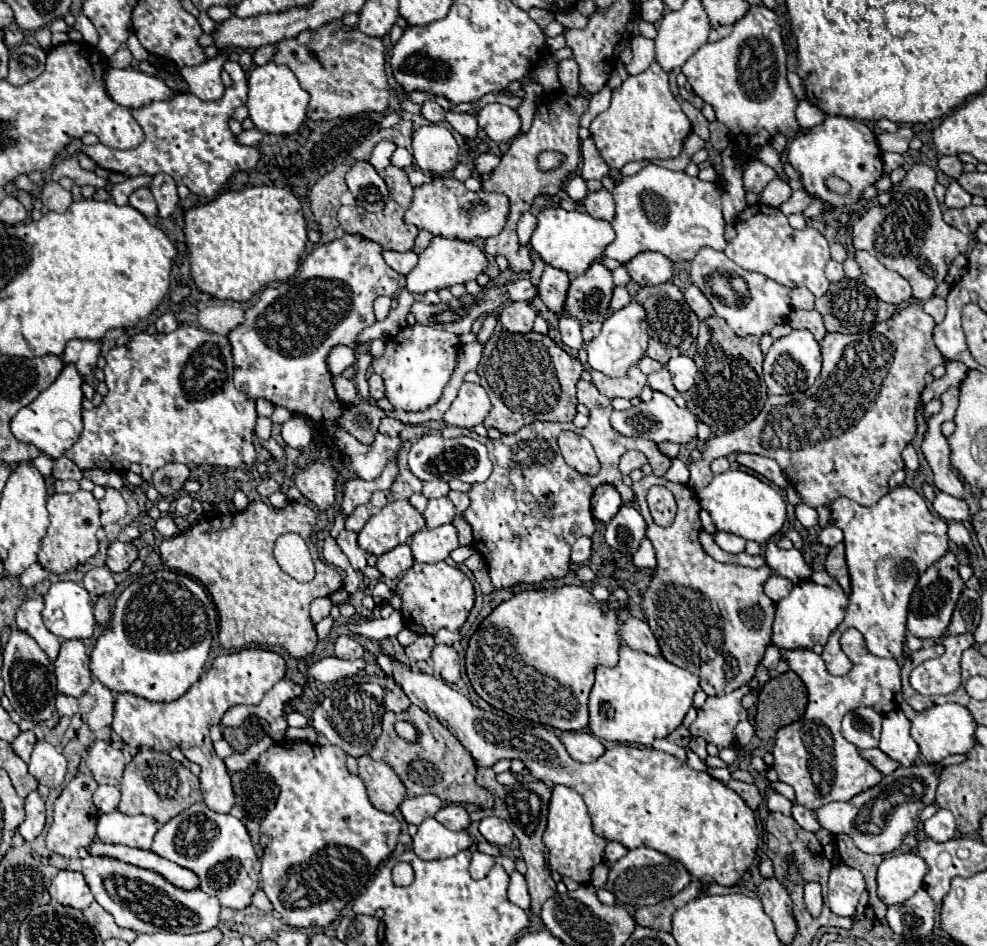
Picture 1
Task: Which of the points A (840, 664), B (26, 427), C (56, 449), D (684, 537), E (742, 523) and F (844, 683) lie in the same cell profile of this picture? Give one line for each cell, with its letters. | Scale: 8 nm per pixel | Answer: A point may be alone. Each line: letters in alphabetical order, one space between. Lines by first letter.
A
B C
D
E
F

